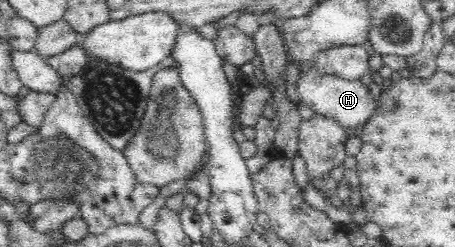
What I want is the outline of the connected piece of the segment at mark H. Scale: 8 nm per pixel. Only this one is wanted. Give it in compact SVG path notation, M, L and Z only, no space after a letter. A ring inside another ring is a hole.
M315 66L298 77L297 88L301 104L308 105L315 114L335 119L350 134L356 133L356 127L363 126L376 109L376 100L361 80L345 80L336 75L326 75Z

